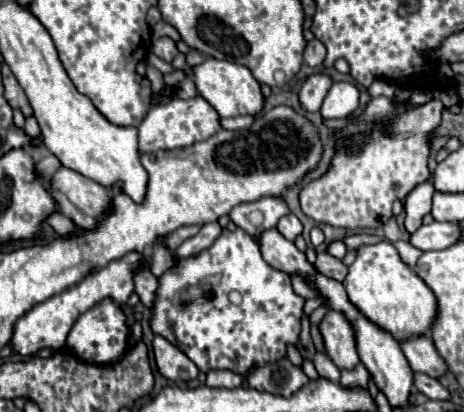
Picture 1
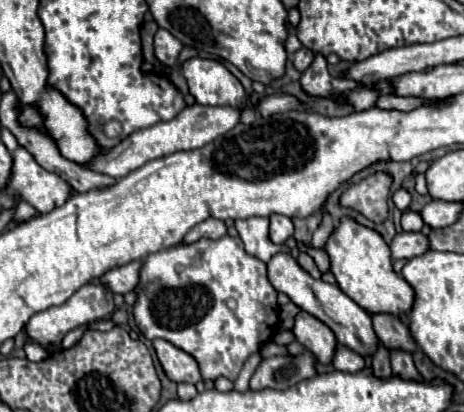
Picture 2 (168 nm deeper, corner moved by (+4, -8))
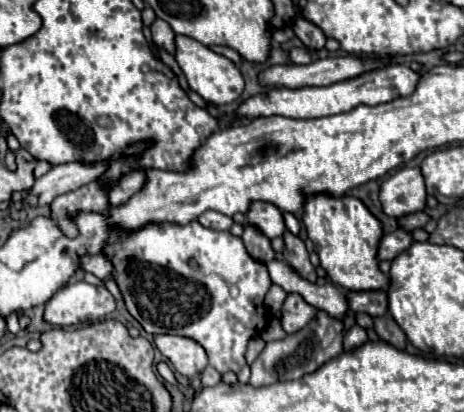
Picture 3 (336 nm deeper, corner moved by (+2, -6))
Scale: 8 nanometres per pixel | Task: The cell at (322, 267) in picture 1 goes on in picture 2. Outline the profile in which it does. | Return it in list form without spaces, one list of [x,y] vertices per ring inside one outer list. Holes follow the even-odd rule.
[[[301,252],[299,254],[299,258],[297,258],[297,262],[299,262],[299,266],[303,268],[303,270],[307,270],[313,278],[321,278],[321,272],[319,272],[319,268],[315,266],[315,260],[309,256],[309,254],[305,254],[305,252]]]

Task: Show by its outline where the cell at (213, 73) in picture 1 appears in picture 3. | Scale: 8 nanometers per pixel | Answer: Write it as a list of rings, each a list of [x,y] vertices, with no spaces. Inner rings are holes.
[[[181,34],[175,36],[177,38],[177,50],[175,50],[175,60],[181,68],[181,72],[187,78],[187,84],[191,86],[191,90],[195,90],[199,96],[203,96],[207,102],[223,106],[229,104],[233,100],[237,100],[243,92],[243,76],[239,72],[239,68],[225,56],[213,52],[211,48],[207,48],[205,44],[193,40],[193,38],[185,38]]]

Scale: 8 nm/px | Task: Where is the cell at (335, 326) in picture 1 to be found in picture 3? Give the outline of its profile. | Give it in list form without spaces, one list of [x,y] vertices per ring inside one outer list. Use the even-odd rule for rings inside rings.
[[[287,294],[281,308],[281,326],[287,334],[301,330],[315,316],[315,308],[309,306],[301,294]]]

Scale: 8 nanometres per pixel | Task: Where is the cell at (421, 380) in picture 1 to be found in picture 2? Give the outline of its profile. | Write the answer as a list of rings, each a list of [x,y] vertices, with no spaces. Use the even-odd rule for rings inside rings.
[[[393,350],[391,352],[391,368],[393,368],[393,376],[403,376],[403,380],[419,380],[419,382],[423,382],[423,378],[417,372],[409,352]]]

